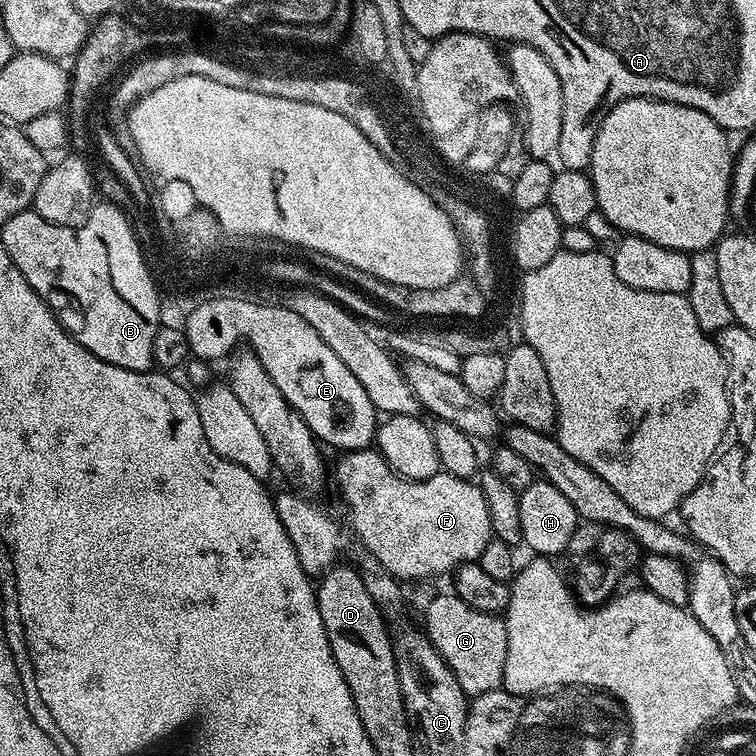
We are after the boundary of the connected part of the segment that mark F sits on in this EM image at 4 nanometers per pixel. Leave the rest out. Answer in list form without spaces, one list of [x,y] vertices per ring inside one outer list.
[[[371,447],[360,448],[356,452],[344,452],[341,460],[336,464],[336,484],[340,487],[340,496],[344,499],[344,504],[348,507],[348,516],[352,519],[352,528],[356,531],[358,539],[364,543],[364,548],[369,552],[371,559],[375,563],[381,564],[390,575],[396,577],[401,582],[407,580],[428,580],[431,576],[440,576],[443,572],[451,573],[460,567],[461,564],[470,564],[479,561],[482,550],[494,538],[492,527],[490,526],[490,510],[486,510],[486,498],[482,494],[479,483],[475,479],[463,480],[454,474],[443,470],[431,476],[428,480],[408,480],[405,476],[400,476],[397,472],[392,471],[392,467],[384,461],[379,451]]]

